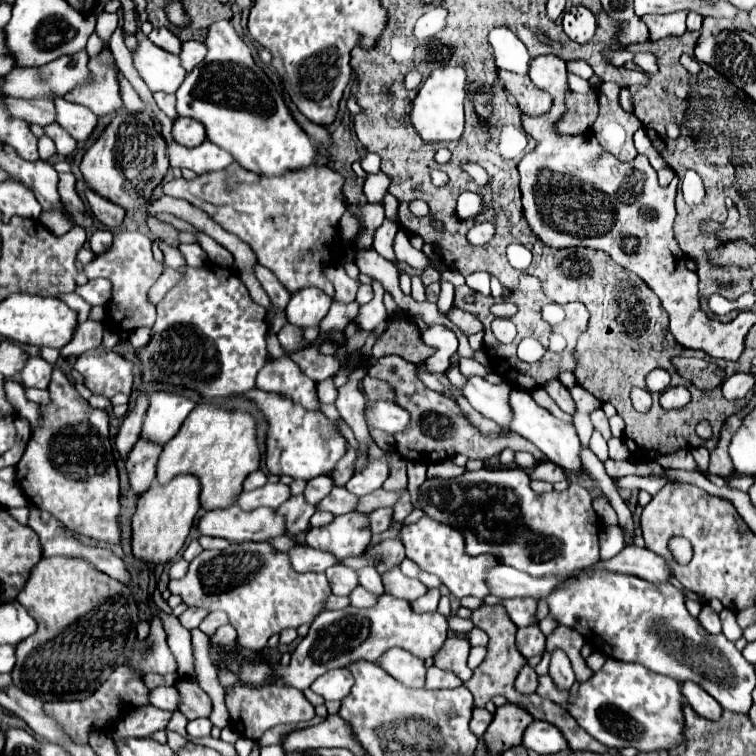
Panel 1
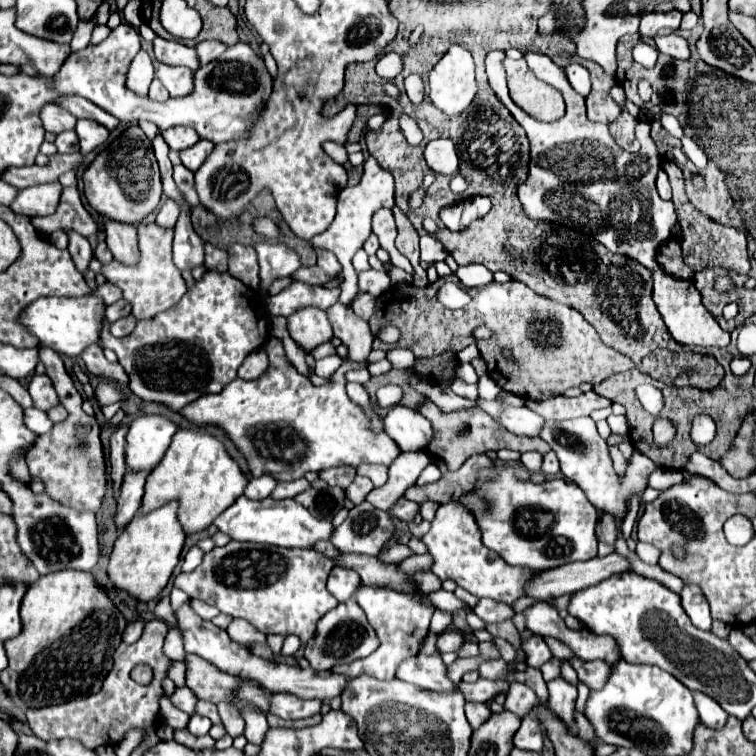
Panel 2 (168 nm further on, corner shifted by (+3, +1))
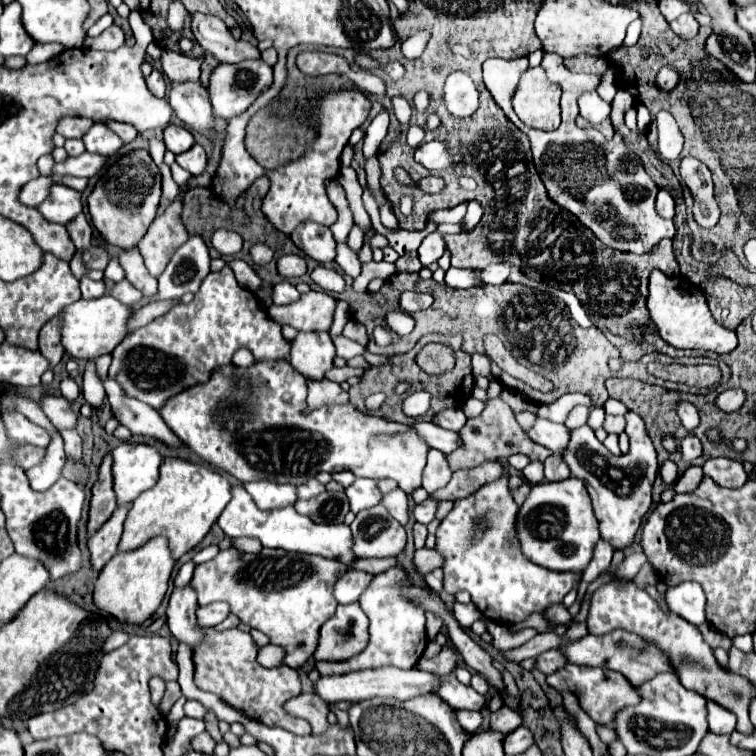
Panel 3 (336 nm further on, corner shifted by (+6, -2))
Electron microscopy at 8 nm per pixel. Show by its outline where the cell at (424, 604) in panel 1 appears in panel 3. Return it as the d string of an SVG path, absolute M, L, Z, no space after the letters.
M390 568L388 572L382 572L372 578L368 588L362 592L358 604L364 610L364 614L370 620L370 644L368 650L364 650L360 656L354 656L348 662L320 662L316 664L320 676L324 674L346 674L350 670L362 670L362 668L380 668L380 666L396 666L396 668L414 668L420 660L428 638L426 638L426 616L422 608L416 608L414 604L408 604L400 596L400 586L408 580L402 568Z

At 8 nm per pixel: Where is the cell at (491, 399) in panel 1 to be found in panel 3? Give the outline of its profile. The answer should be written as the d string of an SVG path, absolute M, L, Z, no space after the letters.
M536 418L534 426L524 432L532 442L550 448L554 454L560 454L564 450L564 444L568 442L568 428L548 418Z

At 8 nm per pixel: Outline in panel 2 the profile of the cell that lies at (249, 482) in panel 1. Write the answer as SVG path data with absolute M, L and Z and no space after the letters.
M269 475L253 477L253 479L249 481L247 489L245 489L245 495L247 495L249 499L267 499L267 497L273 493L275 485L277 485L277 481L275 481L273 477L269 477Z

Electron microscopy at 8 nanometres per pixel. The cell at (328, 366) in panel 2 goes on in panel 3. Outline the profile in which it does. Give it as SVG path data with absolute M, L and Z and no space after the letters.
M344 366L344 368L330 368L324 376L328 380L334 380L334 382L344 382L348 380L350 376L362 376L364 370L362 368L350 368L350 366Z

